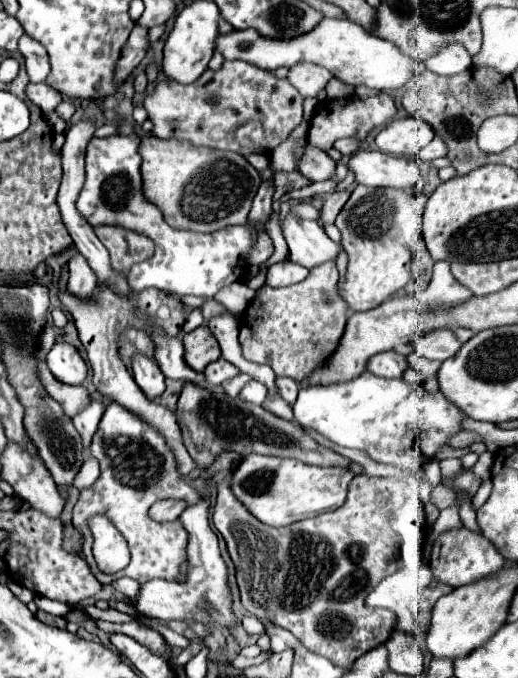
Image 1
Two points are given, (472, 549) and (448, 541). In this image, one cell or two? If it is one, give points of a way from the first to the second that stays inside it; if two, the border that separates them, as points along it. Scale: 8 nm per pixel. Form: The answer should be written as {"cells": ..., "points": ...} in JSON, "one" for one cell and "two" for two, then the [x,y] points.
{"cells":"one","points":[[460,546]]}

